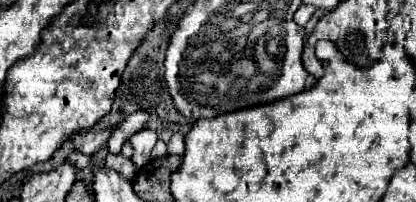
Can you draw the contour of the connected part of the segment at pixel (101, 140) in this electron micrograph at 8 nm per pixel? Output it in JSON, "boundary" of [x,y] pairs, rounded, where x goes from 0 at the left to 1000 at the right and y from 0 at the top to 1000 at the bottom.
{"boundary":[[[284,619],[255,629],[255,639],[216,639],[207,658],[192,658],[178,678],[178,728],[192,757],[231,757],[240,728],[250,728],[260,708],[260,688],[269,678],[269,658],[284,639]]]}

